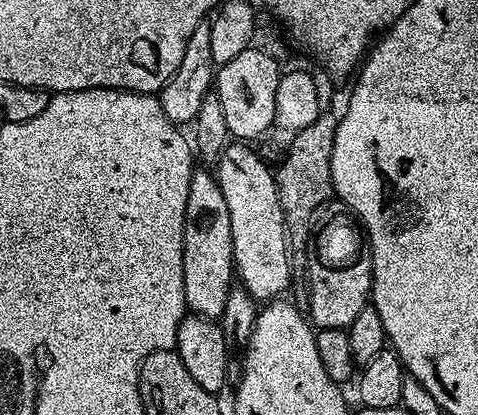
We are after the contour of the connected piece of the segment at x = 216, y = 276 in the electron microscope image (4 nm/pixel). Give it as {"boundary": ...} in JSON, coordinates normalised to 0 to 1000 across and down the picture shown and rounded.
{"boundary":[[[431,407],[408,410],[402,436],[393,446],[393,494],[385,533],[385,571],[381,573],[381,617],[385,619],[385,716],[391,742],[404,757],[427,769],[456,773],[469,754],[469,735],[477,718],[483,682],[492,675],[490,593],[485,590],[485,530],[477,523],[477,492],[469,484],[469,465],[460,465],[460,446],[446,419]]]}

